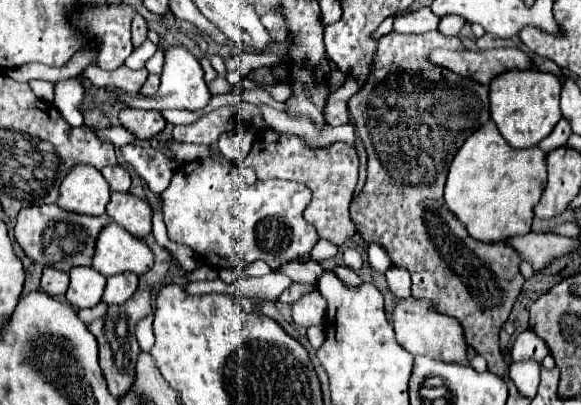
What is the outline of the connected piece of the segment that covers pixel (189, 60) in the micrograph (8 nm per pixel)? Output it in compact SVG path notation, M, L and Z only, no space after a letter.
M173 45L163 49L163 73L161 73L161 85L159 91L153 97L145 97L145 95L127 95L126 93L119 93L118 98L120 101L125 102L129 107L141 107L141 109L189 109L189 111L197 111L201 107L205 107L211 99L211 93L203 81L203 69L199 65L199 59L185 49L183 45Z

